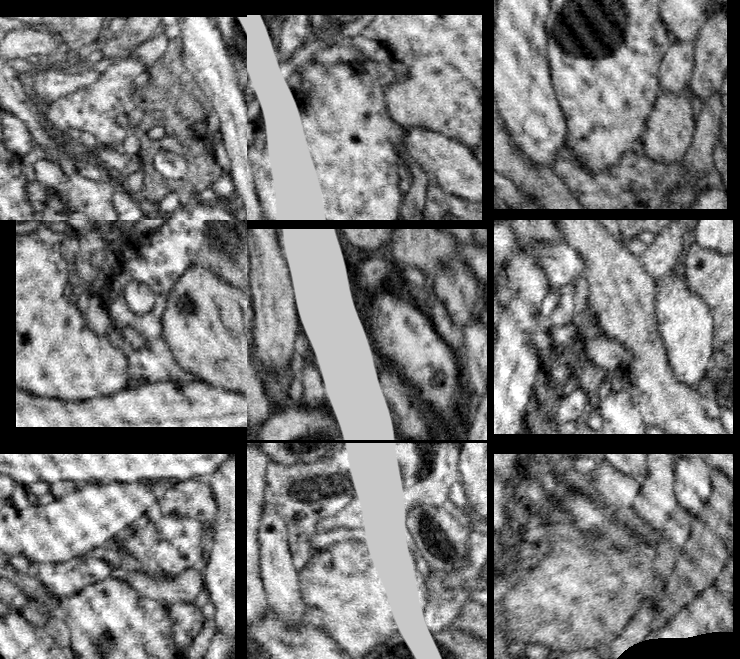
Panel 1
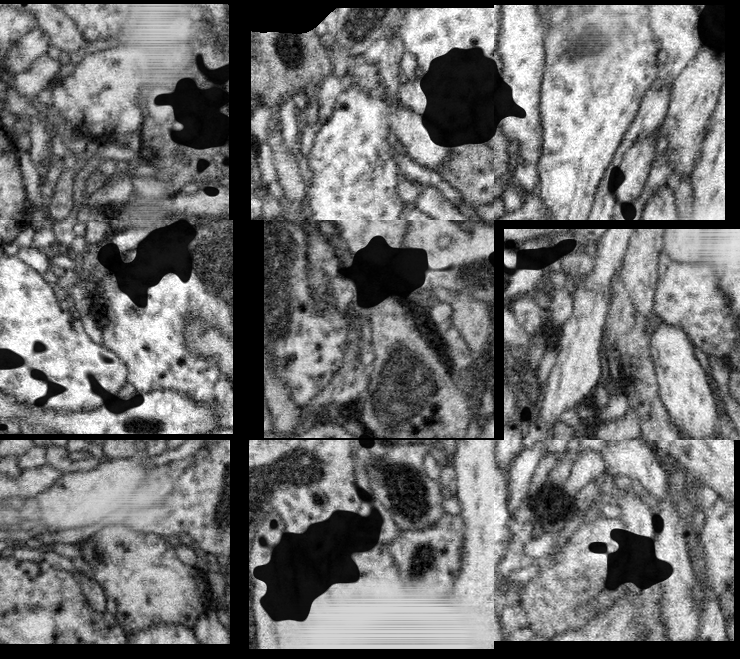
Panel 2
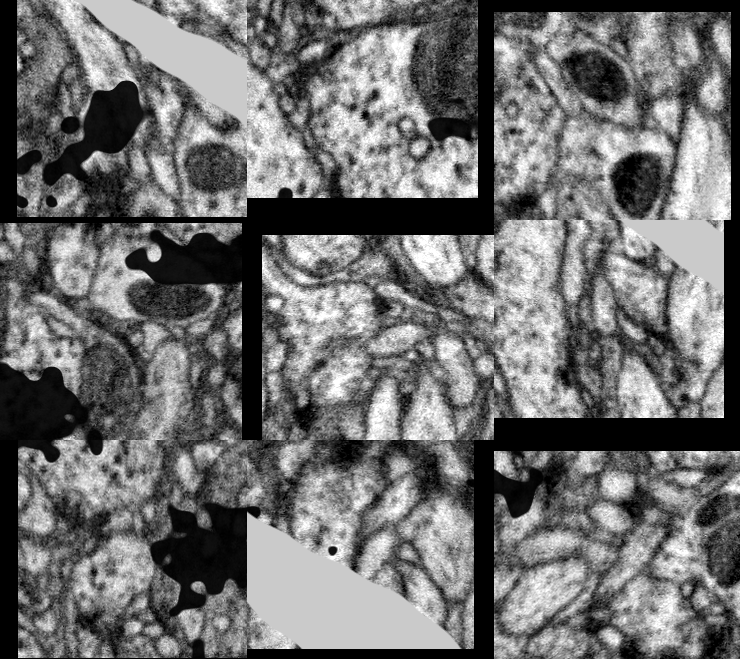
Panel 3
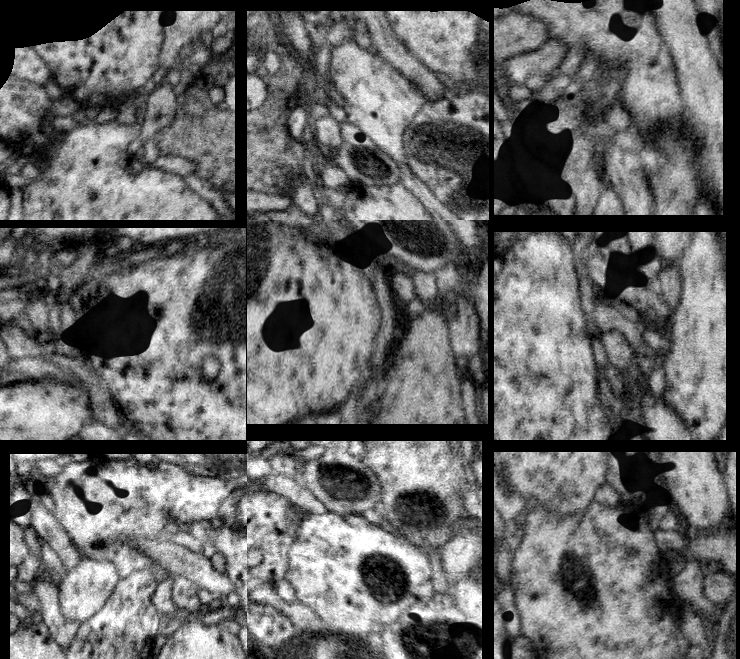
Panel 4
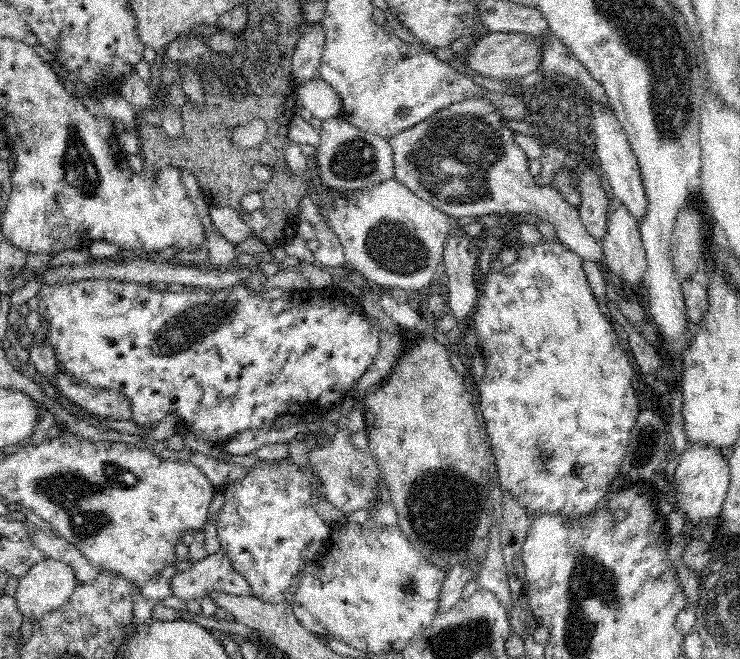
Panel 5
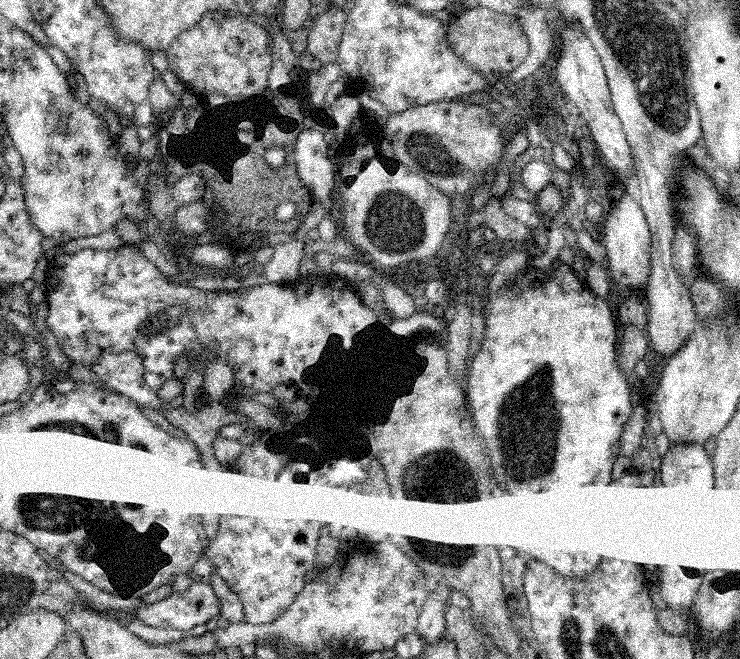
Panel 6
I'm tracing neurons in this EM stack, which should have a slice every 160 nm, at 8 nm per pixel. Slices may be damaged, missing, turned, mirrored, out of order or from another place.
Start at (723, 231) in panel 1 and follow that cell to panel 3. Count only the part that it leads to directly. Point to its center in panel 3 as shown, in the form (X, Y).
(427, 609)

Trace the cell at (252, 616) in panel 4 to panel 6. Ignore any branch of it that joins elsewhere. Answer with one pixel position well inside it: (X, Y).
(185, 609)

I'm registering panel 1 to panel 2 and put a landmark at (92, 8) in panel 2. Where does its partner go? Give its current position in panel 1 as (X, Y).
(76, 44)

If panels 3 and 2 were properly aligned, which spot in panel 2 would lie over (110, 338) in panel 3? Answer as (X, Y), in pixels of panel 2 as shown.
(406, 318)

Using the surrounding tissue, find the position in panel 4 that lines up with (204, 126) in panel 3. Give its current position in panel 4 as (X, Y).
(424, 112)

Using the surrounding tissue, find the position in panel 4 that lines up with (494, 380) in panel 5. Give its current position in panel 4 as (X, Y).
(482, 378)

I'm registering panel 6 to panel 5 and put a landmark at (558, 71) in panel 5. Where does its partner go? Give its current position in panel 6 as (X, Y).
(555, 53)

